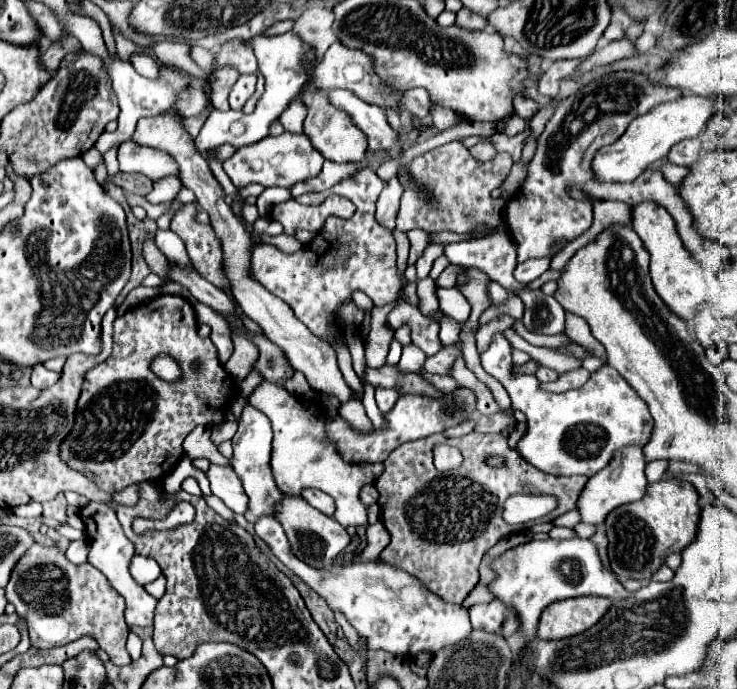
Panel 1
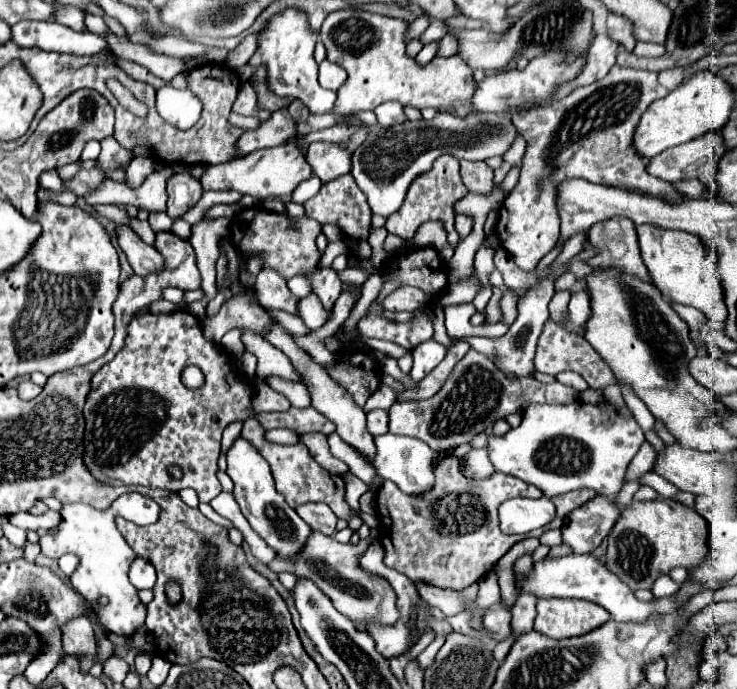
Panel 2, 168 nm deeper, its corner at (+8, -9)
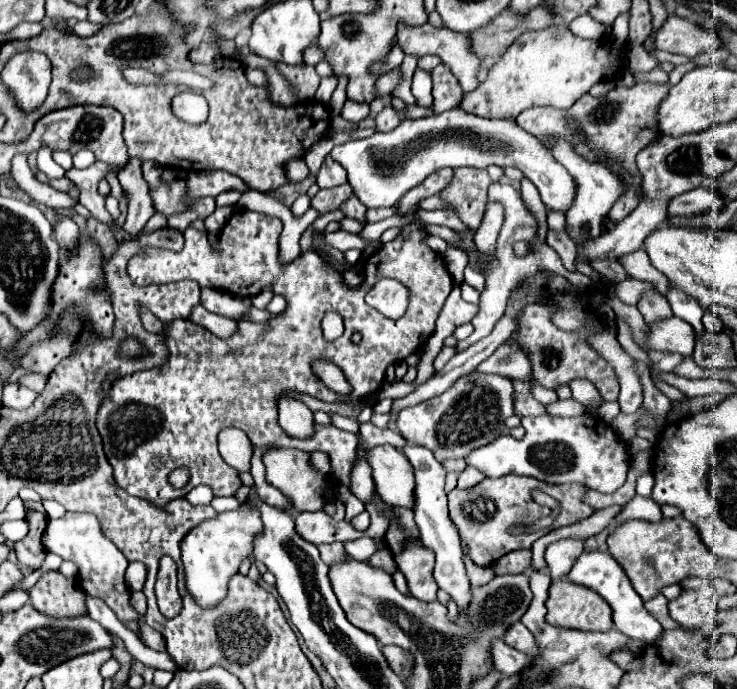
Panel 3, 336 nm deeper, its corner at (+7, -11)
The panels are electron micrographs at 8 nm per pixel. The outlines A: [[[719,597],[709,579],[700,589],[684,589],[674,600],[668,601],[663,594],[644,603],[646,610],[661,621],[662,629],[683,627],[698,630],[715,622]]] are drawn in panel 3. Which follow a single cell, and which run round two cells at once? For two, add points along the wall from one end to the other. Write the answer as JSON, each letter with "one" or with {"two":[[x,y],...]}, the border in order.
{"A":{"two":[[669,601],[668,614],[679,626]]}}

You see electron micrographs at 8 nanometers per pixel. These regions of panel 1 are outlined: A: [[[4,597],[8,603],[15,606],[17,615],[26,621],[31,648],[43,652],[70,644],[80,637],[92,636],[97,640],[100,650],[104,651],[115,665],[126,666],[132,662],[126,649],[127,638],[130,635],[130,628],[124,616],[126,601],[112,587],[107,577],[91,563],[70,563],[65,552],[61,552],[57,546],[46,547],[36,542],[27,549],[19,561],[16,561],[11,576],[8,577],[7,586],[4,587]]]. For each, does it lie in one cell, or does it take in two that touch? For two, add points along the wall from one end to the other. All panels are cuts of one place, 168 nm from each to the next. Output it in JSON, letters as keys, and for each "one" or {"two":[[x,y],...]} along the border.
{"A":"one"}

